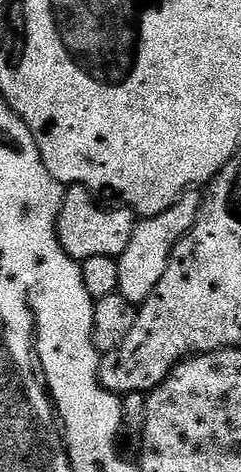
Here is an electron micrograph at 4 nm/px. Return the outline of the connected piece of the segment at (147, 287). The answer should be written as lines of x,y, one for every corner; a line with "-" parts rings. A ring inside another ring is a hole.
186,191
181,198
167,211
154,217
138,220
135,231
131,235
131,243
127,243
127,251
117,258
119,267
119,287
117,292
127,299
127,303
140,307
143,302
159,287
159,279
163,279
163,271
167,271
167,263
175,251
175,247
189,234
191,227
201,213
203,197
200,192

